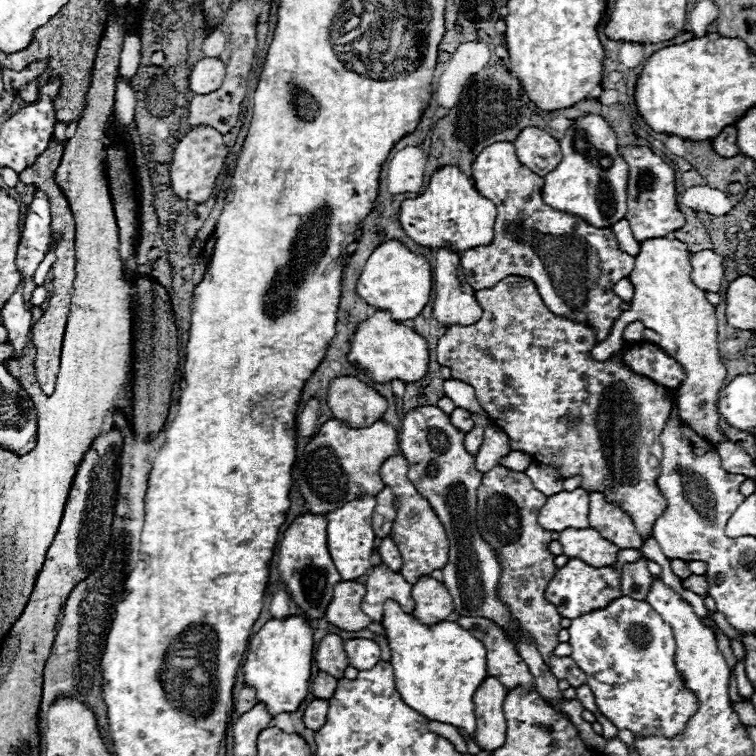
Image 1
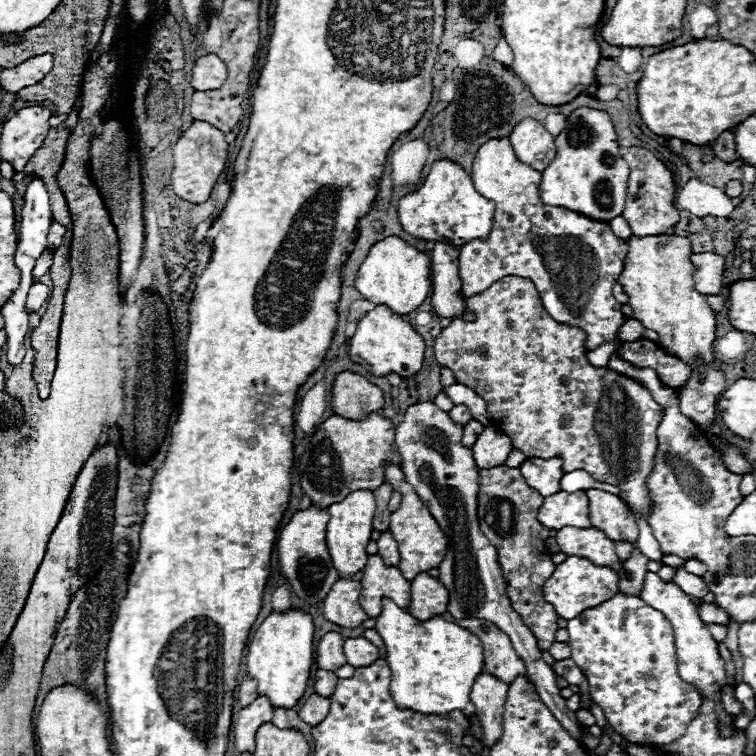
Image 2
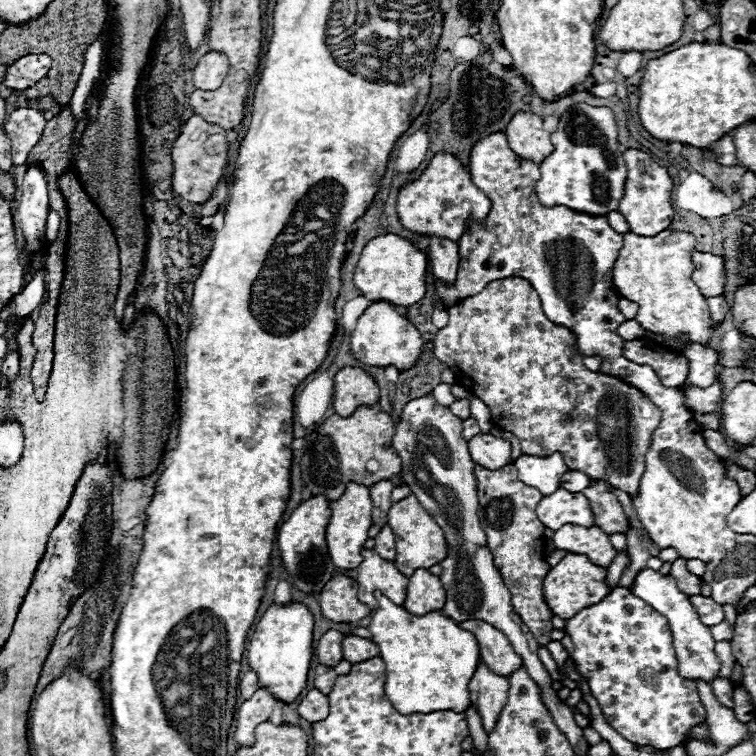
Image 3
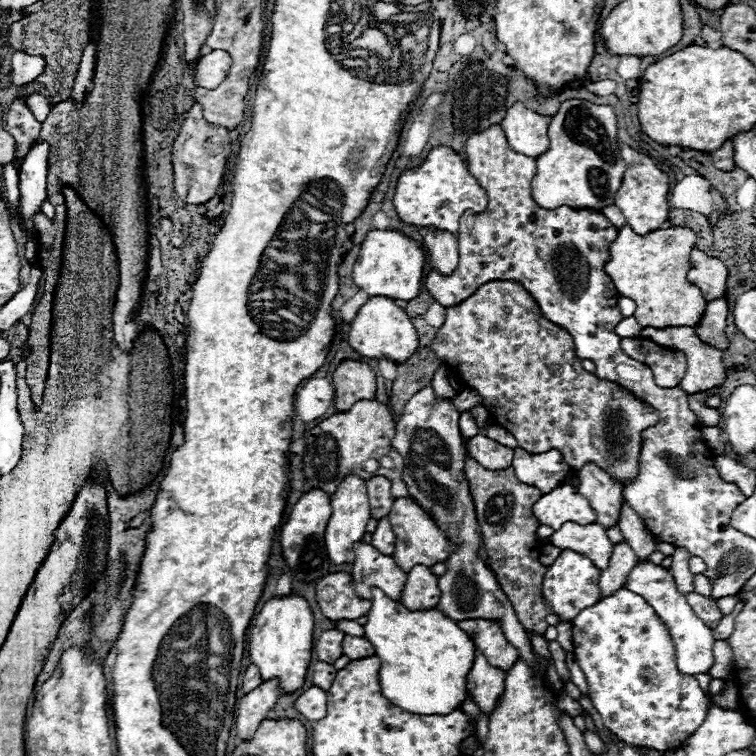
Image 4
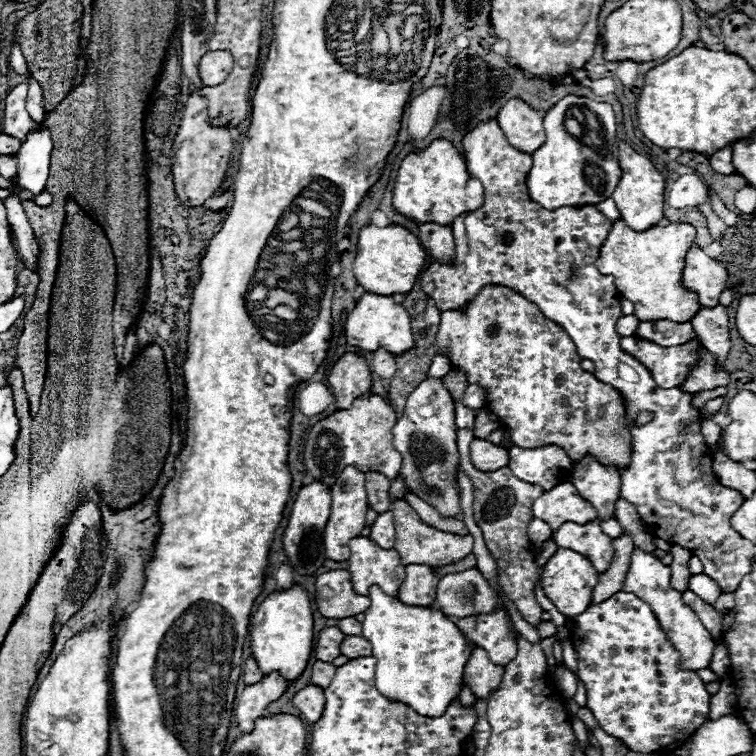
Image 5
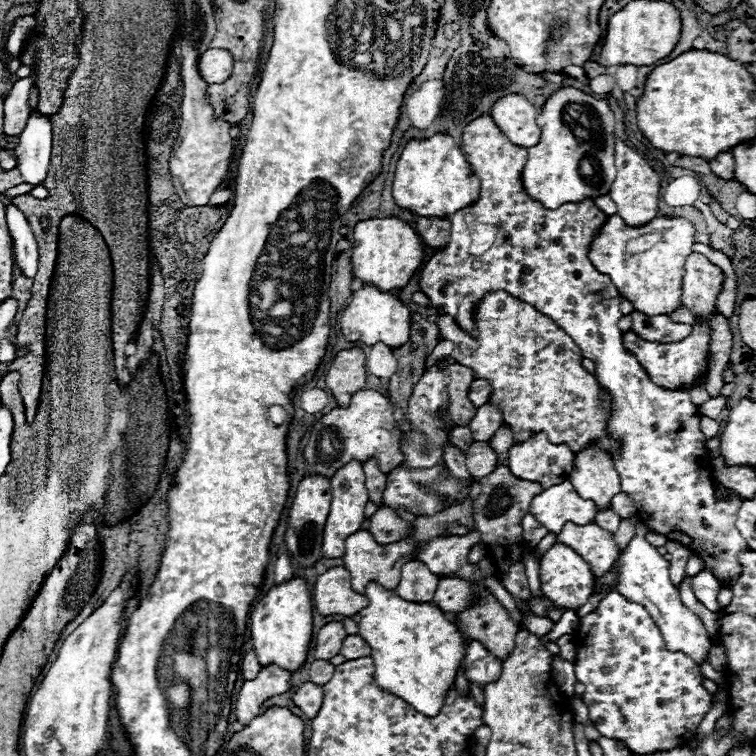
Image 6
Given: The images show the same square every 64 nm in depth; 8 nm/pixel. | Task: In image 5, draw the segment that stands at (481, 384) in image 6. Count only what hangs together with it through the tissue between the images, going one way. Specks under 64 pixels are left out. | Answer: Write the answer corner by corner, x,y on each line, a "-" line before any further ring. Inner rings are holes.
468,384
468,388
464,390
464,404
468,404
468,408
472,410
480,410
482,406
486,406
484,388
478,384

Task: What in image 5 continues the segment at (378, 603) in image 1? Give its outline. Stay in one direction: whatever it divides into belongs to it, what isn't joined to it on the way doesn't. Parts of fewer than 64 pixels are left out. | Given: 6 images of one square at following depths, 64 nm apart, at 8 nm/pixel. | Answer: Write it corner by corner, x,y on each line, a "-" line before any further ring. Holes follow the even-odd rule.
368,536
352,538
348,548
348,572
352,576
356,594
366,596
372,584
378,584
390,596
398,594
398,588
404,582
404,564
400,562
400,556
394,548
384,550
376,546

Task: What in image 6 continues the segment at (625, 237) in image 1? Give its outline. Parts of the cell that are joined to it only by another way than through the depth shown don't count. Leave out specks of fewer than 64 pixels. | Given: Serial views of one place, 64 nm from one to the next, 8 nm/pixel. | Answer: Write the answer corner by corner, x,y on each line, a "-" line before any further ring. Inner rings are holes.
604,194
604,196
598,196
596,200
596,206
606,214
606,216
612,216
612,214
616,214
616,204
612,202
612,198
608,196
608,194

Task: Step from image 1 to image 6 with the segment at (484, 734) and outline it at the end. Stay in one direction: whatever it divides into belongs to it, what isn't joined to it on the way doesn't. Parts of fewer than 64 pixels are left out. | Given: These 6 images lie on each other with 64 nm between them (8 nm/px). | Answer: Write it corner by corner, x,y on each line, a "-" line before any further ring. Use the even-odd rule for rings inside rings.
468,640
462,668
468,680
474,680
480,686
484,686
486,682
494,682
500,676
502,662
488,648
484,648
478,640

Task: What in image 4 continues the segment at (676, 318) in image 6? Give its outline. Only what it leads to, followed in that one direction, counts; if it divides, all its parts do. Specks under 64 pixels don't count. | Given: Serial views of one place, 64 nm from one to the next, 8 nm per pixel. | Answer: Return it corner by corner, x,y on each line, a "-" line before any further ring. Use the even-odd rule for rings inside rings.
724,298
720,300
714,300
706,306
706,312
702,314
698,326
696,326
696,334
698,338
712,346
712,348
718,348
718,350
726,350
730,346
730,340
726,338
724,334
724,328
726,328
726,320
728,320
728,314
730,314
730,308
728,308
728,302

